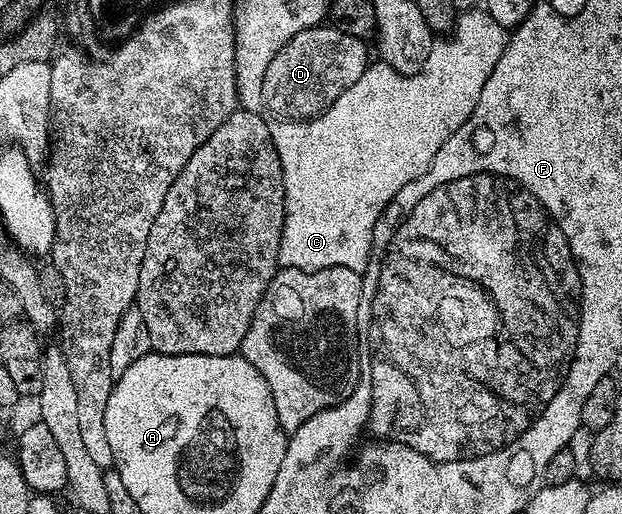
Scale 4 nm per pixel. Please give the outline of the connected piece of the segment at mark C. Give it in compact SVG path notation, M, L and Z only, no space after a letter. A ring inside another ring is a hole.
M448 34L435 39L432 50L428 54L428 62L424 62L424 66L416 74L405 76L387 64L367 63L364 74L360 74L360 78L356 78L356 82L352 82L352 86L348 86L348 90L344 90L344 94L340 94L340 98L336 98L336 102L332 102L328 110L324 110L313 120L274 118L269 121L272 142L276 146L276 154L280 154L280 166L284 170L284 230L278 251L278 263L281 267L315 272L332 266L344 266L348 270L365 272L370 261L372 234L376 230L376 222L381 218L383 210L396 198L400 190L404 190L408 182L420 178L420 174L424 174L428 166L432 166L432 158L436 158L440 146L444 146L444 142L448 142L448 138L452 138L452 134L456 134L456 130L460 130L460 126L468 122L472 110L476 110L476 102L480 102L480 92L474 92L474 88L466 88L466 96L462 96L462 88L458 88L458 84L466 84L466 80L454 80L454 84L450 84L450 76L442 72L442 64L446 64L446 52L450 52L450 44L454 44L454 40L451 40Z

